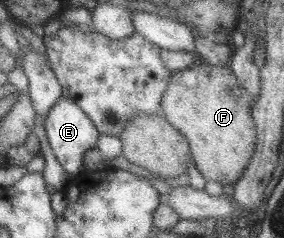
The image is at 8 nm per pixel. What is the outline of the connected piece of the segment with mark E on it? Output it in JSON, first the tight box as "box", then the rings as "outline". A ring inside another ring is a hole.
{"box":[44,97,98,176],"outline":[[[59,97],[57,102],[47,111],[44,129],[49,146],[62,166],[63,170],[72,176],[81,172],[83,166],[83,152],[96,146],[98,132],[88,116],[70,98]]]}

